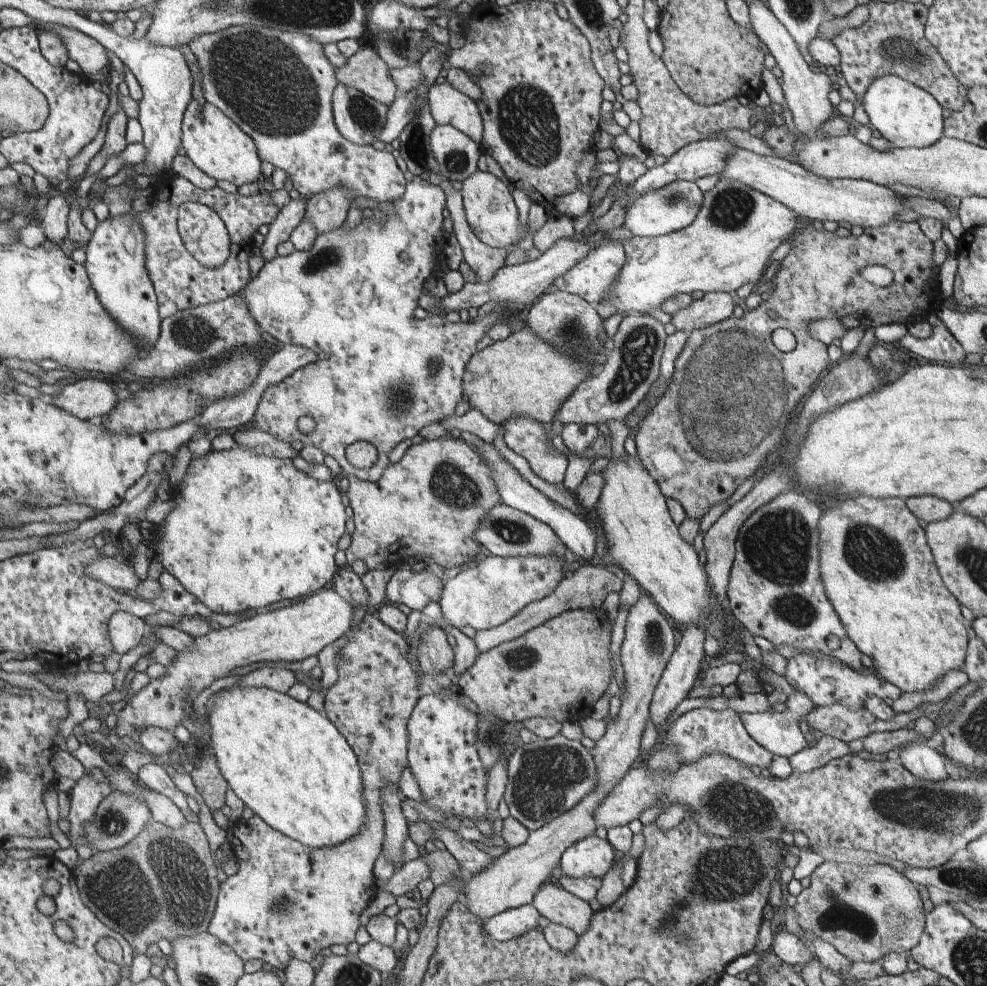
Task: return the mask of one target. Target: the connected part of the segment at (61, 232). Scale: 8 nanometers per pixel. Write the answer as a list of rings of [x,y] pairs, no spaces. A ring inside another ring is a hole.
[[[66,194],[54,196],[49,200],[42,214],[41,229],[55,247],[60,246],[68,235],[67,220],[70,201],[70,197]]]

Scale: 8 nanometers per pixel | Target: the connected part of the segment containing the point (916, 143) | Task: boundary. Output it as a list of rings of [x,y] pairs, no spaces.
[[[884,75],[878,76],[866,90],[866,94],[860,102],[864,106],[864,110],[868,114],[871,128],[876,128],[878,132],[887,140],[889,144],[895,148],[924,148],[932,146],[934,142],[938,142],[944,135],[944,112],[942,106],[932,94],[928,94],[926,90],[922,90],[919,86],[902,80],[898,76]]]

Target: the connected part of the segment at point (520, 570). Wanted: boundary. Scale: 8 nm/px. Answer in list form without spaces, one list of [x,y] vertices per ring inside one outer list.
[[[487,556],[480,563],[470,563],[465,565],[462,570],[452,579],[445,581],[442,596],[438,600],[441,606],[442,615],[445,623],[448,625],[462,629],[466,626],[472,626],[474,630],[486,630],[496,628],[508,620],[516,616],[528,604],[536,602],[536,600],[544,598],[554,592],[554,588],[564,579],[564,558],[558,556],[517,556],[517,557],[501,557]]]

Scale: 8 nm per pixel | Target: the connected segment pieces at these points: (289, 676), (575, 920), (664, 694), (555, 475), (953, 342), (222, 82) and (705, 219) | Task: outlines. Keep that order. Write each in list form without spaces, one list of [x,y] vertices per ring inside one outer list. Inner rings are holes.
[[[264,666],[243,675],[237,685],[242,688],[246,688],[246,686],[272,688],[272,690],[287,693],[298,682],[297,674],[290,669],[280,666]]]
[[[546,881],[534,895],[533,905],[552,923],[573,930],[578,936],[590,928],[593,910],[590,904],[571,892],[564,890],[555,881]]]
[[[688,624],[686,630],[681,633],[682,640],[678,642],[677,650],[674,651],[665,674],[662,675],[662,680],[658,683],[657,692],[654,695],[653,704],[650,707],[650,714],[652,715],[653,724],[656,728],[662,727],[667,718],[676,709],[676,707],[687,698],[690,690],[694,688],[694,682],[701,673],[700,666],[704,660],[704,640],[706,639],[706,632],[704,626],[696,626],[696,624]]]
[[[510,418],[504,424],[504,442],[510,450],[524,456],[532,472],[550,484],[564,481],[568,460],[555,448],[548,446],[546,430],[532,418]]]
[[[936,324],[929,338],[921,340],[907,333],[899,343],[919,357],[941,365],[962,365],[967,354],[944,324]]]
[[[245,25],[228,27],[214,34],[198,36],[198,38],[194,38],[189,44],[190,50],[192,50],[194,56],[198,58],[198,64],[200,64],[200,70],[202,70],[202,88],[205,100],[220,108],[226,116],[230,117],[230,120],[233,120],[246,133],[249,133],[254,139],[254,144],[257,145],[258,156],[261,157],[261,161],[270,162],[270,164],[273,164],[276,168],[282,168],[287,176],[291,176],[293,188],[298,190],[302,196],[309,197],[310,195],[322,194],[322,192],[332,190],[332,188],[346,188],[346,190],[350,190],[353,199],[363,196],[375,200],[378,203],[394,202],[394,200],[402,198],[406,180],[404,180],[404,176],[402,176],[402,170],[396,166],[396,160],[394,160],[392,153],[378,151],[372,146],[358,146],[353,142],[347,141],[337,128],[332,105],[333,92],[336,90],[339,83],[337,71],[335,66],[332,66],[332,64],[328,62],[328,58],[326,58],[322,46],[323,44],[320,44],[317,40],[312,40],[310,36],[300,34],[299,32],[274,30],[274,28],[263,28],[262,30],[255,31],[247,29]]]
[[[722,178],[712,190],[706,191],[705,206],[701,207],[700,214],[689,227],[660,237],[643,237],[625,242],[625,267],[612,286],[612,294],[608,294],[605,300],[616,307],[615,314],[641,314],[661,308],[666,300],[678,294],[691,294],[696,290],[733,293],[748,282],[758,286],[770,254],[784,240],[793,238],[799,220],[800,216],[781,202],[766,200],[766,196],[745,184]]]

